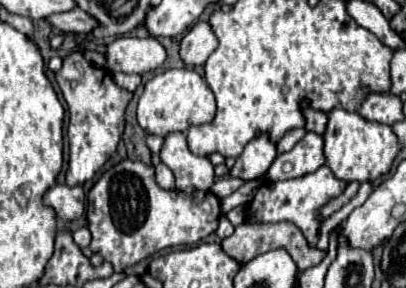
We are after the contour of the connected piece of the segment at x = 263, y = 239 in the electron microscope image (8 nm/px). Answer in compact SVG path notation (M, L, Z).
M288 221L278 223L278 225L250 225L250 223L242 223L242 225L238 225L238 227L234 229L234 233L232 233L230 237L222 239L220 247L222 247L232 259L236 259L236 261L240 261L240 263L246 263L246 261L250 261L250 259L254 259L254 257L258 257L258 255L270 251L270 249L284 247L284 249L292 255L292 259L294 259L294 263L298 265L300 271L302 271L302 269L308 269L308 267L312 267L312 265L318 265L318 261L322 261L322 257L324 257L324 251L310 249L310 247L306 245L306 239L302 237L302 231L300 231L296 225L290 225Z

